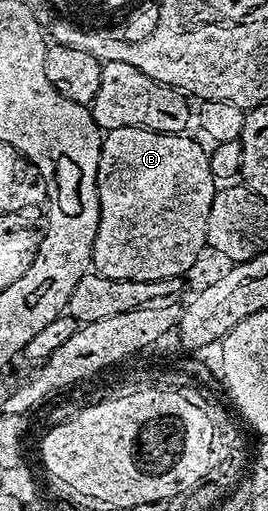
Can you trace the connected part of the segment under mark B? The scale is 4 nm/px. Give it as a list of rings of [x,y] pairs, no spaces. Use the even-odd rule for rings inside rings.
[[[124,127],[114,131],[104,132],[99,153],[99,169],[97,170],[97,196],[99,197],[99,225],[93,242],[93,258],[91,267],[94,272],[108,279],[119,281],[163,281],[164,279],[181,279],[185,277],[191,265],[195,263],[195,257],[206,245],[207,213],[211,213],[211,201],[217,194],[219,187],[211,173],[209,155],[203,152],[200,146],[189,133],[180,135],[168,135],[158,131],[148,131],[138,127]]]

